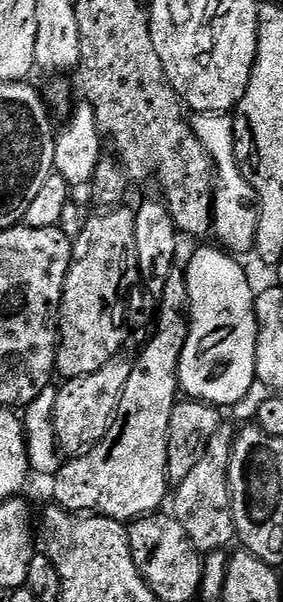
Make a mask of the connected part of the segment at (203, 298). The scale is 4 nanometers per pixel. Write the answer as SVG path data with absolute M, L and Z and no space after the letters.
M216 247L198 248L186 266L187 314L190 318L185 347L181 349L179 390L187 398L231 409L257 381L257 292L252 291L252 283L243 265L236 260L239 258Z

